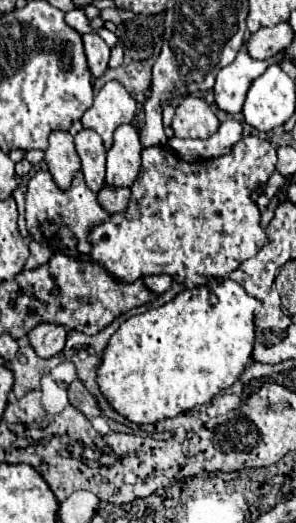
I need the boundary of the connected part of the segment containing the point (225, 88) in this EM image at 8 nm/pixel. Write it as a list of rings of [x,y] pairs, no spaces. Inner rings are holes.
[[[239,50],[239,54],[235,56],[235,60],[221,68],[213,86],[213,96],[215,96],[215,104],[219,110],[227,112],[227,114],[239,114],[245,102],[245,94],[251,86],[251,82],[255,78],[259,78],[265,68],[269,66],[269,62],[265,60],[253,60],[247,58],[247,50]]]

